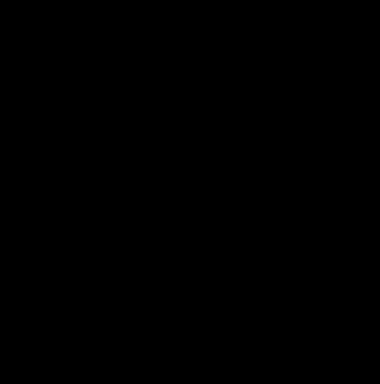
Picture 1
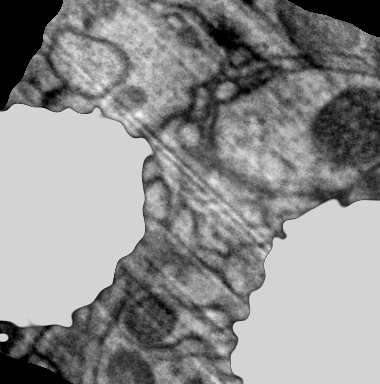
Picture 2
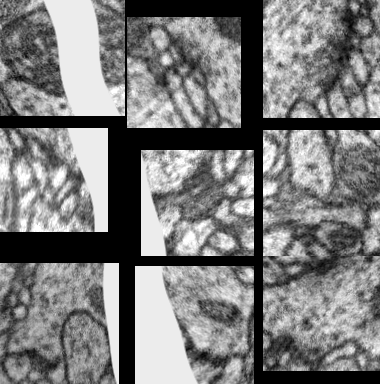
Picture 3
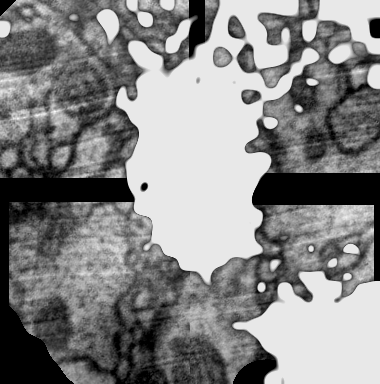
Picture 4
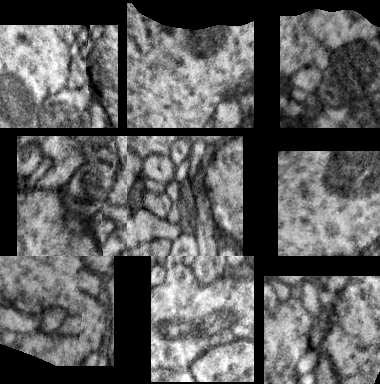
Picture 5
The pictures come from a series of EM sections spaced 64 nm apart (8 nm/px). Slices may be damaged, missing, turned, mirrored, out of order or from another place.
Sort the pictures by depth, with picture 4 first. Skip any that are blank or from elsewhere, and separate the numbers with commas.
4, 2, 3, 5

